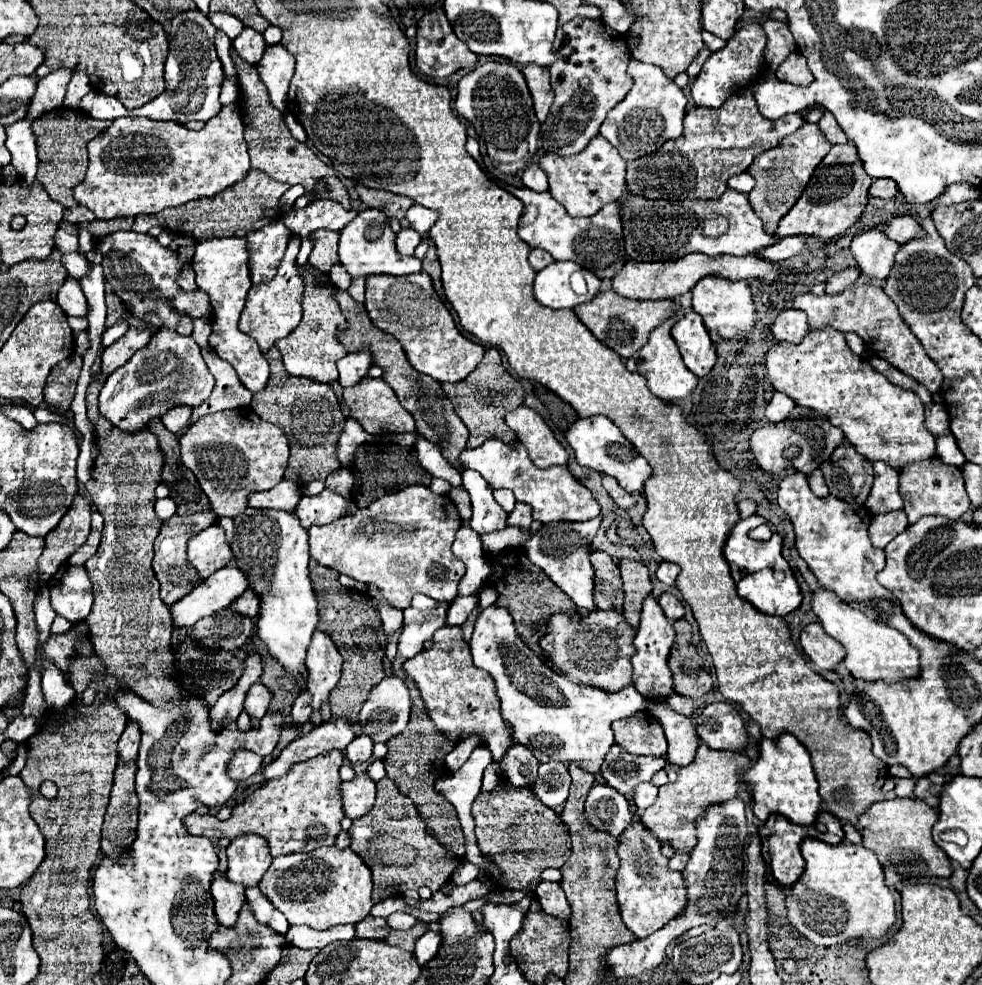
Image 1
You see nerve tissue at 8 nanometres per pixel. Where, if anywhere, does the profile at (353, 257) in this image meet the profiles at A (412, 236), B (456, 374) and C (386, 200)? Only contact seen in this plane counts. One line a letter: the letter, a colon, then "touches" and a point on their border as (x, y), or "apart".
A: touches (398, 251)
B: touches (393, 275)
C: touches (377, 209)

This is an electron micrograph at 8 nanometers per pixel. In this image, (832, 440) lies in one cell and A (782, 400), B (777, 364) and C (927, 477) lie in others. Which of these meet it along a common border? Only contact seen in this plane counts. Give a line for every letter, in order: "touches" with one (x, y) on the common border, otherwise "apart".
A: touches (783, 419)
B: touches (825, 417)
C: apart

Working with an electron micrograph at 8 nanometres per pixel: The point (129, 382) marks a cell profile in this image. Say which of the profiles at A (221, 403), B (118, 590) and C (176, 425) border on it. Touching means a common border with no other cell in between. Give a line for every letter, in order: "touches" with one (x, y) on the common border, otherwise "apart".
A: touches (213, 377)
B: touches (107, 418)
C: touches (176, 405)

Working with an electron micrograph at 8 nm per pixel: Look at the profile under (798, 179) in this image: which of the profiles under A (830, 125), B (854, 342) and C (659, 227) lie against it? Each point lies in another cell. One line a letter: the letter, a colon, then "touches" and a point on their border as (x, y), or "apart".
A: touches (823, 134)
B: apart
C: touches (758, 216)

